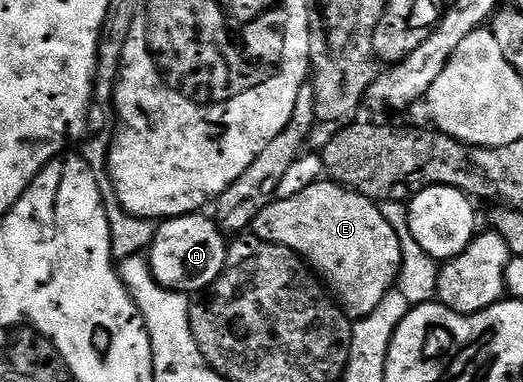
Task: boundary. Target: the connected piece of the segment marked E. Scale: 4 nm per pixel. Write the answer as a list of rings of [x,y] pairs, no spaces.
[[[319,179],[300,195],[278,197],[250,224],[249,232],[268,243],[276,243],[280,247],[288,247],[298,254],[311,270],[324,282],[325,288],[336,298],[347,317],[357,319],[367,317],[380,305],[386,293],[395,288],[398,272],[402,266],[400,239],[396,239],[396,231],[392,231],[392,223],[384,219],[381,208],[369,201],[362,191],[347,189],[337,181]]]

